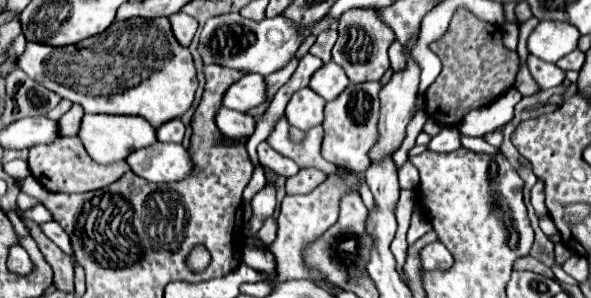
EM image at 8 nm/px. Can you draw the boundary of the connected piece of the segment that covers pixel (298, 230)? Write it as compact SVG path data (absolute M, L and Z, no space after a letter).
M336 168L334 174L328 174L326 180L316 186L316 190L312 190L310 194L306 194L306 198L302 196L284 196L282 200L282 210L278 216L278 238L270 244L276 260L278 260L278 270L282 280L290 280L290 278L308 278L308 280L322 280L320 274L316 274L314 270L308 270L306 264L302 264L302 248L312 242L314 238L318 238L326 228L330 228L336 220L338 220L338 212L340 212L340 200L344 198L344 194L348 194L348 190L360 190L360 186L364 184L364 176L360 174L352 174L350 170L344 168Z

